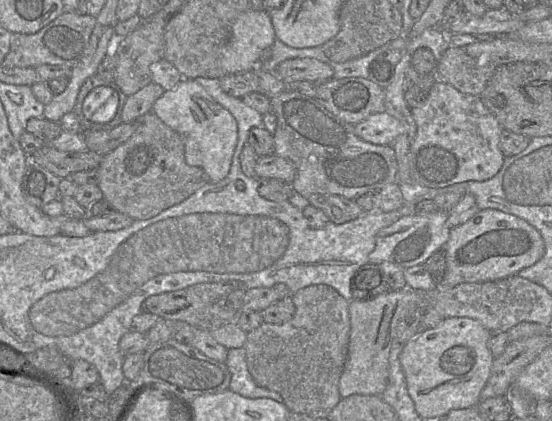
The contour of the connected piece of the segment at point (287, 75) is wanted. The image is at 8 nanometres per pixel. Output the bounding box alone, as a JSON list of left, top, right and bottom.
[275,57,334,85]

